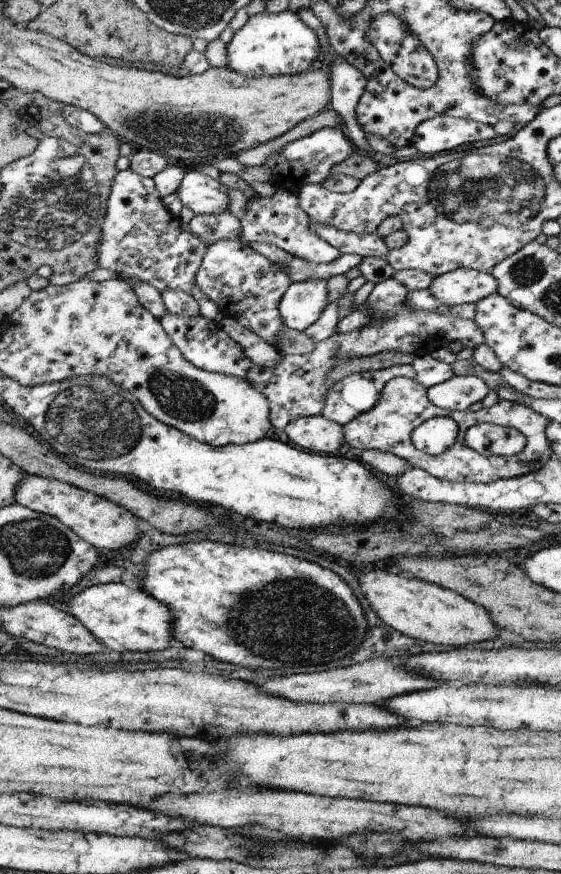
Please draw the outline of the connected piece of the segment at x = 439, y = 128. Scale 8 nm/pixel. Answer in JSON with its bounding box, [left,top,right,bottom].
[411,115,496,155]

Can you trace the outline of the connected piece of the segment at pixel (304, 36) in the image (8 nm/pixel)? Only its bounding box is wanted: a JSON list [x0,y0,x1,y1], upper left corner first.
[226,9,320,78]

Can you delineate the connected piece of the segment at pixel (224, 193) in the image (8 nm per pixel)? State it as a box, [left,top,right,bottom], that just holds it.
[175,168,230,216]

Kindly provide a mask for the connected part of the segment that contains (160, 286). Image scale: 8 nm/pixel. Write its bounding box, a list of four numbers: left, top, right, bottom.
[96,169,225,323]

